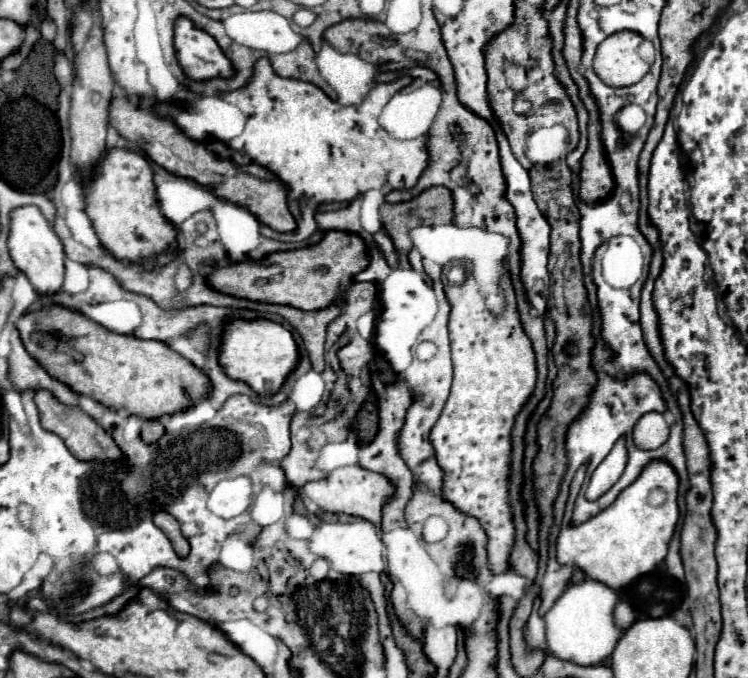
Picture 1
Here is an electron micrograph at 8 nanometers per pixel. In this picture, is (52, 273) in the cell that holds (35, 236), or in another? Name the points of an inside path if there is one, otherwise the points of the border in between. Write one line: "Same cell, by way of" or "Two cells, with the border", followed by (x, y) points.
Same cell, by way of (42, 255)

